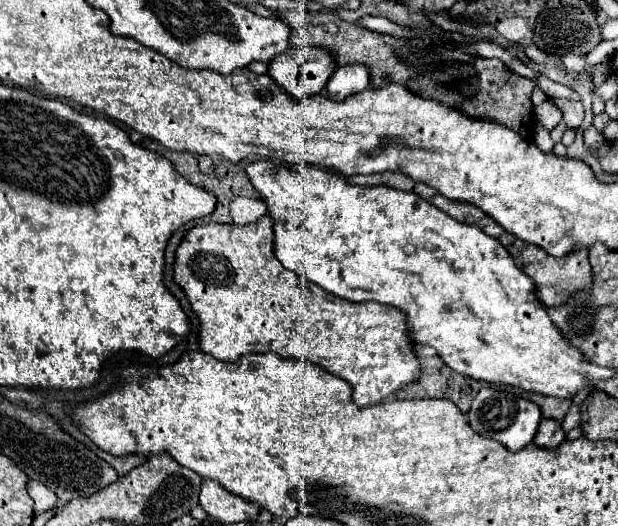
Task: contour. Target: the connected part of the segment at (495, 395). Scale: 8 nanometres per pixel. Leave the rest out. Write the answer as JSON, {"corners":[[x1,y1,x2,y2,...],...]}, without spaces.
{"corners":[[483,388,479,394,473,398,471,410,467,414,471,428,491,440,501,442,509,452,519,452,527,444,533,442,537,426,541,422,541,410,535,402,519,398,515,394,509,394,505,390,493,390,493,388]]}

